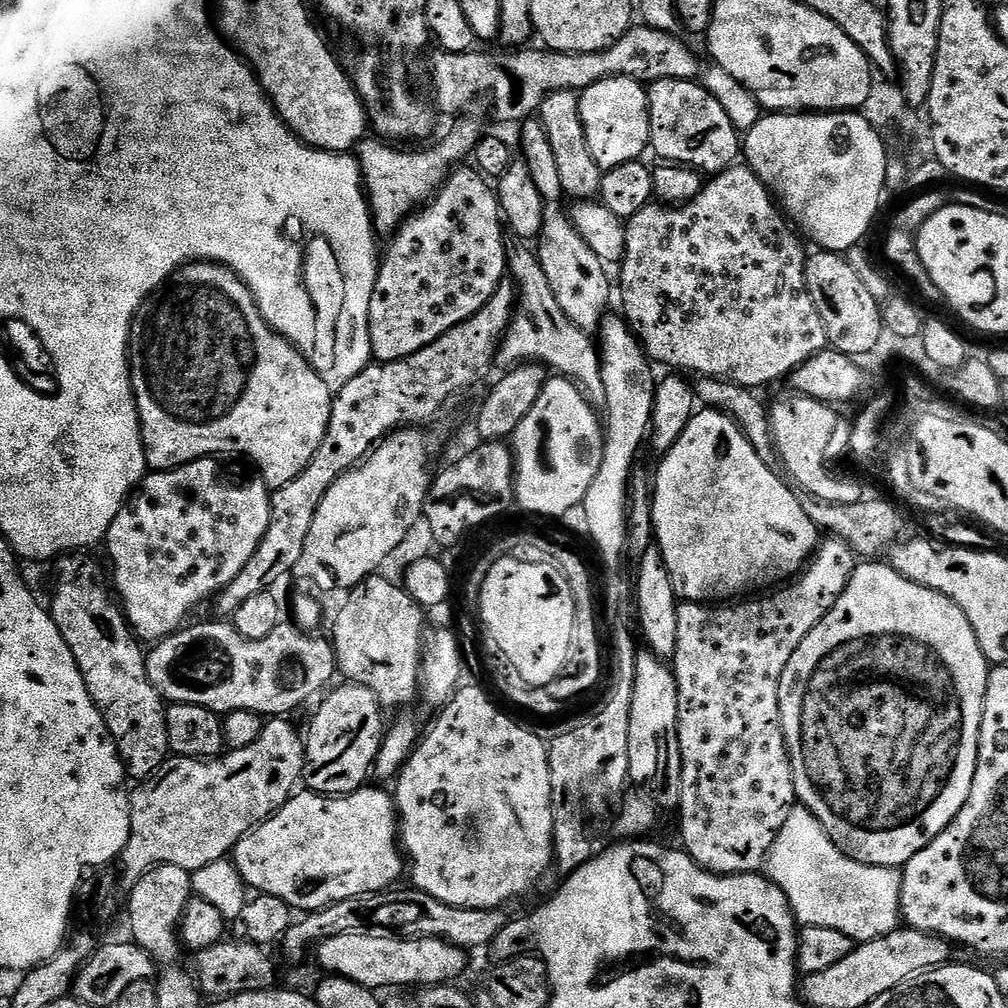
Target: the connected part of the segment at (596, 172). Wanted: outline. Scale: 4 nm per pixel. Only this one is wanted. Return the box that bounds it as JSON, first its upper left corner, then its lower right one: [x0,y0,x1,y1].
[539,92,603,198]

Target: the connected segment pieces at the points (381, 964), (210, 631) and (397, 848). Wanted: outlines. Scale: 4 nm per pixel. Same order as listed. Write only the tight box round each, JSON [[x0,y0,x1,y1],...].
[[315,932,469,990],[146,622,338,718],[234,786,406,914]]

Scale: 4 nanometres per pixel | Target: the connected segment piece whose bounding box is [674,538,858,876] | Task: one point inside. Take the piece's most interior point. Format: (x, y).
(736, 786)

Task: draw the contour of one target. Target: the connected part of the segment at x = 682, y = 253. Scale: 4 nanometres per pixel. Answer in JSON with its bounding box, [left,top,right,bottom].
[618,166,829,390]

